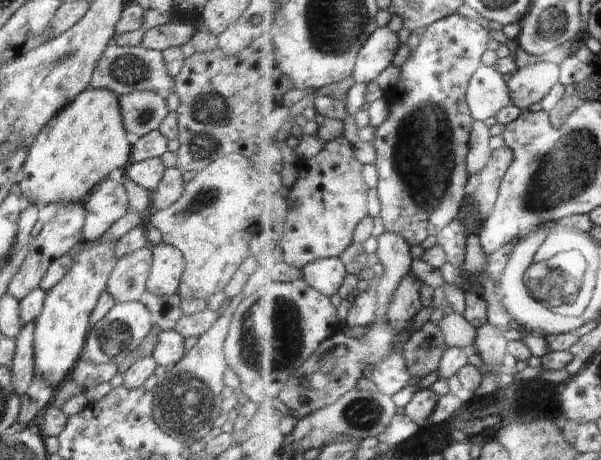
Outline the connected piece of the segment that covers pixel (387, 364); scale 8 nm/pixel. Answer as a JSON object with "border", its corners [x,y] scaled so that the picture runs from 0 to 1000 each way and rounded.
{"border":[[[649,776],[622,802],[622,828],[642,859],[659,859],[672,841],[679,841],[682,824],[686,820],[672,776]]]}

